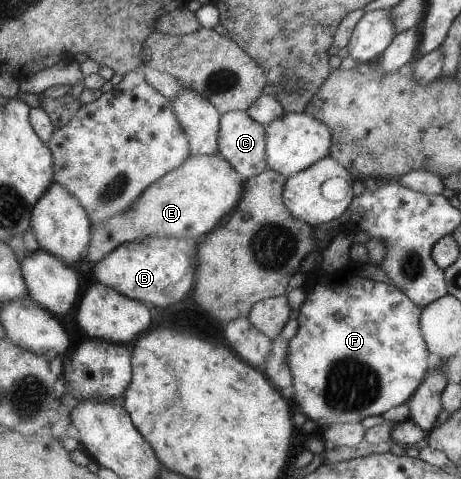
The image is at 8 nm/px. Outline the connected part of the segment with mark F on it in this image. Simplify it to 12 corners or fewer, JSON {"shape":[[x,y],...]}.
{"shape":[[311,276],[293,401],[323,430],[408,403],[434,360],[392,282]]}

